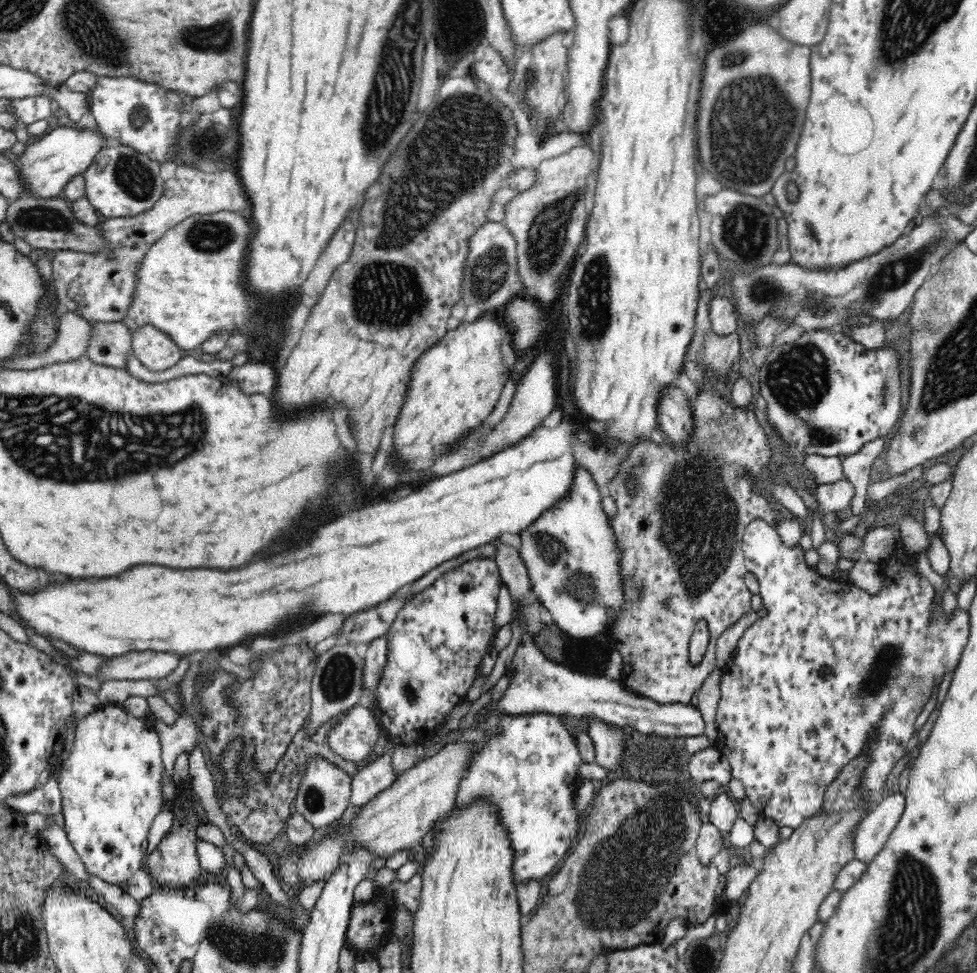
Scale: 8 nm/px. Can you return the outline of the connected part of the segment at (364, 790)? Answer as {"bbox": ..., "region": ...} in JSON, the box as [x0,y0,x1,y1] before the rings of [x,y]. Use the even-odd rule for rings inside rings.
{"bbox":[350,752,395,807],"region":[[[386,752],[353,776],[350,796],[352,806],[363,807],[395,782],[390,760],[390,752]]]}

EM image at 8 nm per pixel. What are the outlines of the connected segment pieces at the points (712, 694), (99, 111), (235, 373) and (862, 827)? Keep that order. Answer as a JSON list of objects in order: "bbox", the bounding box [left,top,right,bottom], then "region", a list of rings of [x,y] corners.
[{"bbox":[697,669,722,749],"region":[[[714,669],[709,678],[697,690],[698,709],[705,721],[705,735],[710,741],[710,747],[716,749],[720,732],[716,723],[716,706],[720,700],[720,680],[722,670]]]},{"bbox":[88,77,185,163],"region":[[[97,77],[94,88],[88,93],[88,102],[97,128],[114,143],[132,147],[159,163],[172,158],[176,132],[185,117],[182,110],[185,104],[178,92],[135,78]]]},{"bbox":[228,363,277,395],"region":[[[250,363],[234,367],[228,375],[246,394],[273,395],[277,389],[277,373],[273,366]]]},{"bbox":[853,793,906,863],"region":[[[895,793],[880,801],[859,822],[853,838],[856,859],[870,863],[882,850],[901,819],[905,804],[906,796]]]}]

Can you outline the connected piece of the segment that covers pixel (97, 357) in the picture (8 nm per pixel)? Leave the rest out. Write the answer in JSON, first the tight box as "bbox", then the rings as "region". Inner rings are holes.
{"bbox":[87,321,134,369],"region":[[[123,321],[93,323],[93,335],[87,357],[96,364],[124,369],[128,359],[134,355],[132,332]]]}

